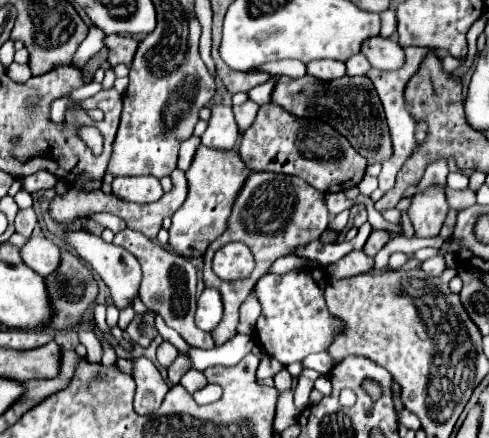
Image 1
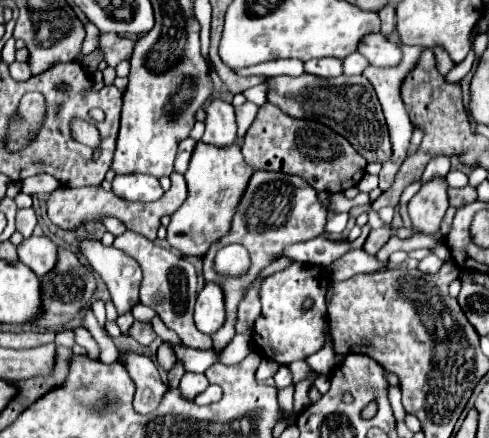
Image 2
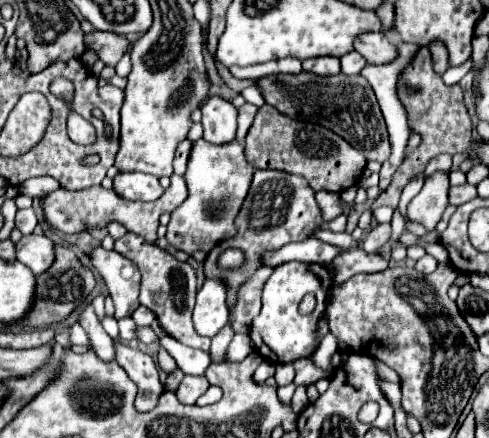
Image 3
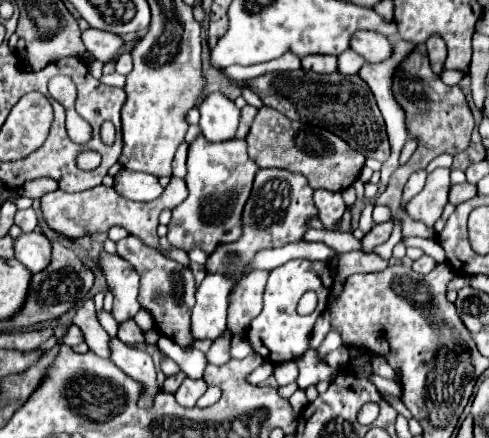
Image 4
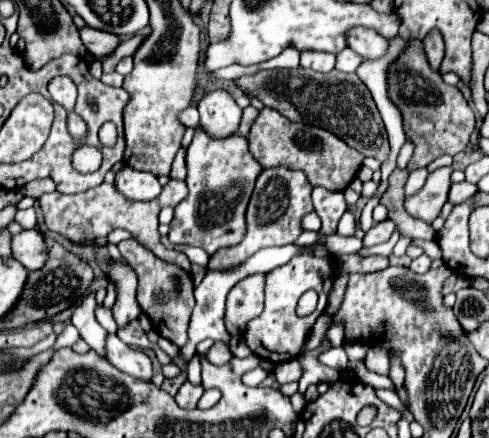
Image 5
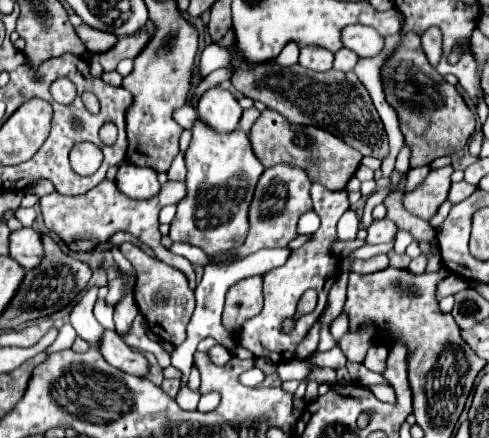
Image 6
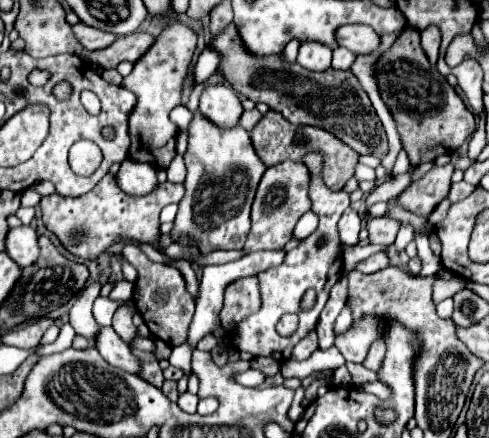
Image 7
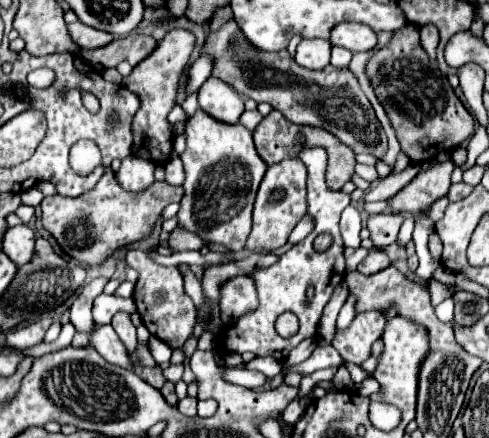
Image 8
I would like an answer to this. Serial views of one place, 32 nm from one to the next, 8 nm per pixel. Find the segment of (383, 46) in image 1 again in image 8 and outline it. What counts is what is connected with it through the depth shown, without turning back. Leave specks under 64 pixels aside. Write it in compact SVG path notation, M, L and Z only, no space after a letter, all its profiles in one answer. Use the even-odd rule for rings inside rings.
M338 22L330 30L330 44L348 48L352 52L372 50L376 46L376 34L372 28L360 22Z

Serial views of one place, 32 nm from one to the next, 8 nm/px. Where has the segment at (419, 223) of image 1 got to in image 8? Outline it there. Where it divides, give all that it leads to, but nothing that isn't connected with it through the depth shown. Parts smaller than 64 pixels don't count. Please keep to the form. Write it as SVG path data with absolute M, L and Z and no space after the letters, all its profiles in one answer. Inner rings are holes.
M450 160L434 162L428 170L420 172L410 184L406 184L398 194L388 198L386 200L388 208L396 212L412 212L412 214L430 208L434 200L438 200L448 192L452 170L454 164Z

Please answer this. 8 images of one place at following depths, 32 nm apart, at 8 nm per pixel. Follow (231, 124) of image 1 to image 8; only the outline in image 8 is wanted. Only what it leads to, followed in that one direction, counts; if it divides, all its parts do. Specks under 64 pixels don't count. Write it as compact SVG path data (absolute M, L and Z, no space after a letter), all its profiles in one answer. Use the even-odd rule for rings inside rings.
M210 76L198 90L198 102L204 112L216 116L218 120L236 124L244 112L244 102L236 90L232 90L220 78Z

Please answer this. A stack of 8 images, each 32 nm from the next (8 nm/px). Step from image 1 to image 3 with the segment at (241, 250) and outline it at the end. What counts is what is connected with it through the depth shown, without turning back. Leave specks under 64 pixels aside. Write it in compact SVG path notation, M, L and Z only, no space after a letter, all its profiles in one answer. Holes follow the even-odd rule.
M226 250L220 258L222 268L238 268L244 262L244 256L240 250Z

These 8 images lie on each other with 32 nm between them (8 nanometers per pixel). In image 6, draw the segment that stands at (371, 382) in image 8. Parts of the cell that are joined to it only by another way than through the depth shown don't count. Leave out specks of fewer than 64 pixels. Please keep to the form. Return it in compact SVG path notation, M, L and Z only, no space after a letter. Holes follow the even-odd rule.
M374 385L367 386L368 389L381 401L390 404L396 404L396 395L391 386L388 385Z

